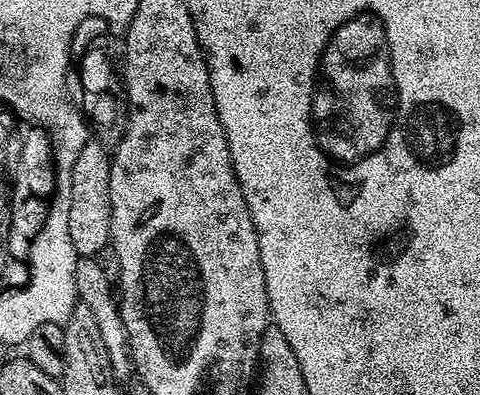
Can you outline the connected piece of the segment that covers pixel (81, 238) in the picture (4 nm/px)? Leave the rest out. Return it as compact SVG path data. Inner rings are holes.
M87 140L83 152L79 152L71 168L71 208L67 212L67 228L71 232L71 244L77 255L83 258L98 257L101 249L110 245L111 194L110 164L112 157L100 142Z

